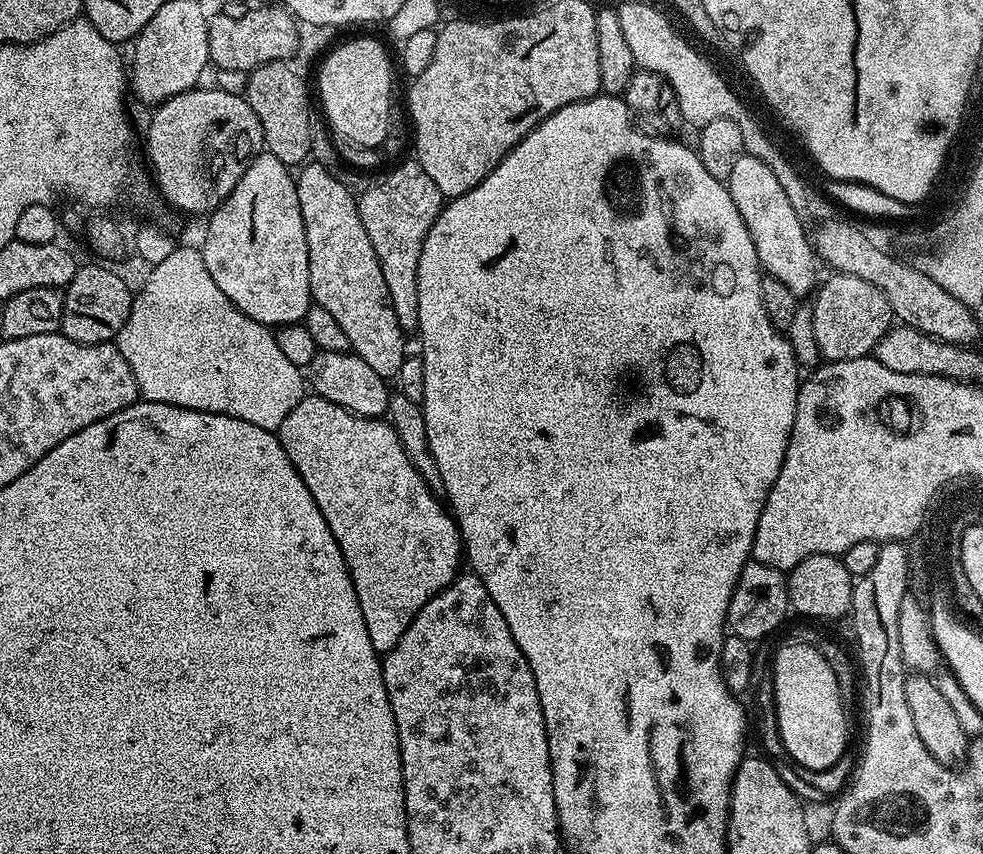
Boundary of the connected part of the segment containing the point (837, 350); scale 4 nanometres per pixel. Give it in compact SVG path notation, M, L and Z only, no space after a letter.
M832 274L828 281L821 283L815 289L816 301L810 304L812 310L812 325L814 326L814 342L818 342L818 350L825 361L853 360L875 353L876 344L893 327L894 317L890 310L890 302L878 286L866 282L857 276Z

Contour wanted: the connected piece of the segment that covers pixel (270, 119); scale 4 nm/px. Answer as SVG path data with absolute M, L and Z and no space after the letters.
M281 60L263 64L248 73L248 85L243 95L262 126L264 148L270 154L274 154L274 158L278 158L278 162L289 166L303 165L311 157L308 155L312 152L312 104L308 101L308 88L299 75L303 76L291 64Z

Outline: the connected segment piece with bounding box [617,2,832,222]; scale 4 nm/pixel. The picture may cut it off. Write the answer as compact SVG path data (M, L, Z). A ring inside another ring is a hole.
M626 2L617 7L617 12L621 19L621 29L629 43L630 52L634 54L635 62L639 69L643 71L658 73L660 76L667 78L671 86L674 87L678 94L679 108L682 110L683 121L694 126L695 129L701 129L704 125L710 124L720 118L734 120L741 131L743 150L745 155L759 158L762 162L774 170L774 178L781 183L782 190L785 191L786 198L789 199L794 209L794 214L798 215L800 220L810 222L812 218L816 222L823 222L831 217L831 201L819 194L812 188L808 187L807 182L801 178L797 170L787 162L785 156L779 148L773 144L769 136L760 128L759 124L752 118L743 102L737 94L728 86L727 82L720 76L719 72L700 54L698 54L687 42L672 28L669 20L656 8L644 2Z

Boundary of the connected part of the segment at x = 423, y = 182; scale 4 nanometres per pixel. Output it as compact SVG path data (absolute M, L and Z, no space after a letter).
M408 158L389 176L373 182L370 190L358 198L358 203L362 226L366 226L366 234L370 234L370 246L374 246L374 254L378 254L378 266L382 266L382 278L386 278L386 290L390 290L394 314L398 314L398 326L402 326L406 334L415 333L418 329L418 262L426 234L430 234L430 226L434 226L438 214L444 209L446 197L440 193L438 186L434 186L430 174L426 174L415 159Z

